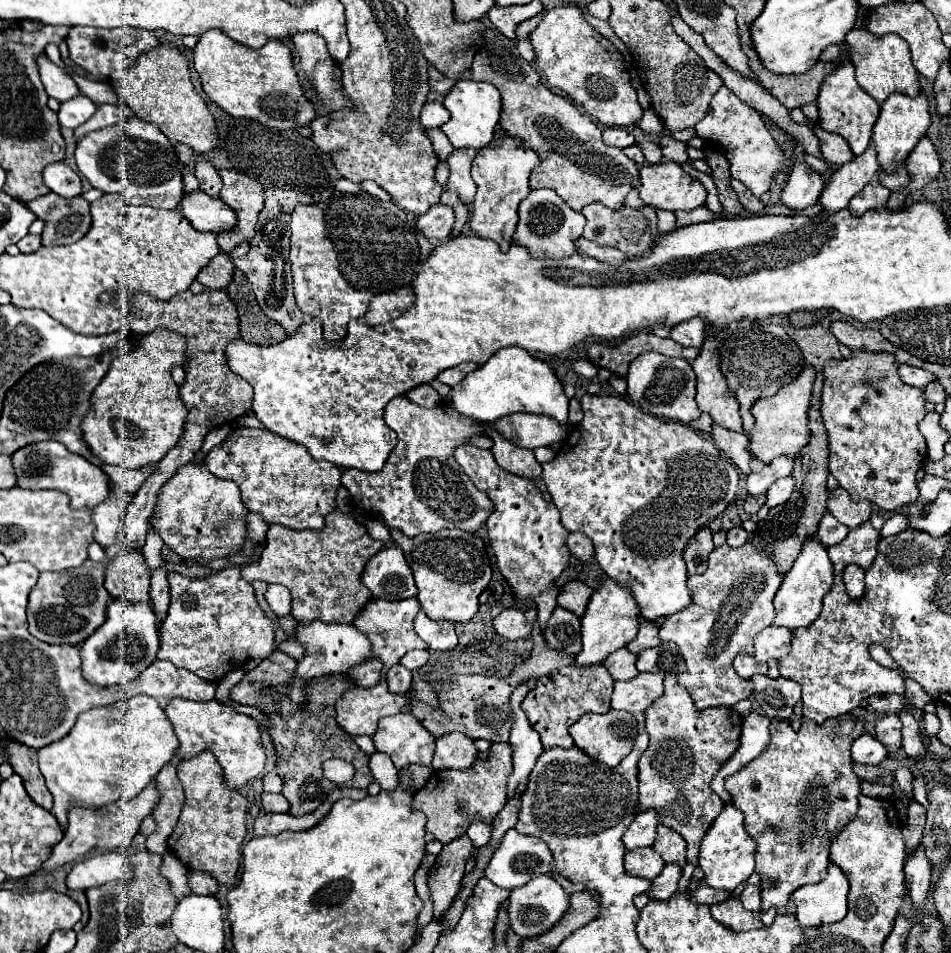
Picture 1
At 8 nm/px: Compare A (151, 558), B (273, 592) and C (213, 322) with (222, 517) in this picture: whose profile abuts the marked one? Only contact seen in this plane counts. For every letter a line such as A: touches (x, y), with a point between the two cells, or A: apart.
A: touches (158, 535)
B: apart
C: touches (162, 488)

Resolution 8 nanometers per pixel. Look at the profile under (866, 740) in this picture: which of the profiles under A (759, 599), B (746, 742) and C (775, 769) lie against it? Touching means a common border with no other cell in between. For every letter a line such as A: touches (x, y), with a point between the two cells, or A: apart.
A: apart
B: apart
C: touches (851, 745)

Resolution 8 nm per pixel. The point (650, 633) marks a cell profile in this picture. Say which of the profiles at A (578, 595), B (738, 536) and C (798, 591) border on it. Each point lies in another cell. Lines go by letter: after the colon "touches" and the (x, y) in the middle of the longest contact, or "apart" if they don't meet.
A: apart
B: apart
C: apart

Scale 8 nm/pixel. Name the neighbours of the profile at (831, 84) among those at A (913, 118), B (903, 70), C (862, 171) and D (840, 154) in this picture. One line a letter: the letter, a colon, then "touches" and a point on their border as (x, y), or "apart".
A: touches (875, 122)
B: touches (859, 83)
C: touches (863, 151)
D: touches (840, 135)

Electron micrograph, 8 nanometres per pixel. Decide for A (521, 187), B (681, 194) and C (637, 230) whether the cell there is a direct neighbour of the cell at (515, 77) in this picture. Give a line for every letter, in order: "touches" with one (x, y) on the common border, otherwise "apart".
A: touches (526, 149)
B: touches (639, 177)
C: touches (603, 204)

